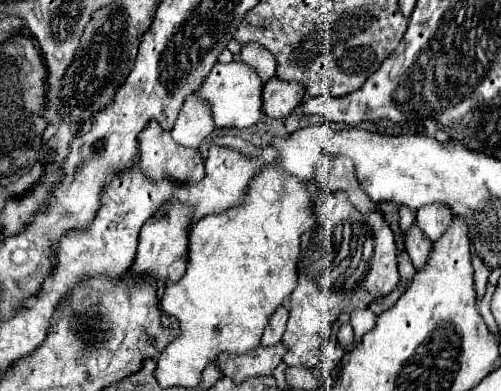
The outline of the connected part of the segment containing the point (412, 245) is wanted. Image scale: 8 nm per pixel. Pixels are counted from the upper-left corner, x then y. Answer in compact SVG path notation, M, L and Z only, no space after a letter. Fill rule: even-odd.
M414 222L412 228L404 234L404 246L414 262L414 266L424 266L424 260L428 258L428 252L430 252L430 246L432 242L428 242L428 238L424 236L424 232L418 228L418 224Z

